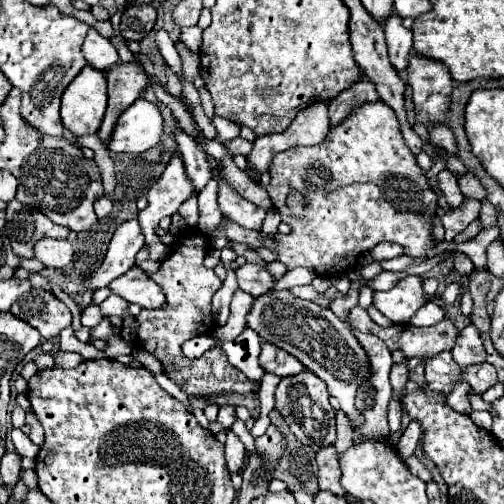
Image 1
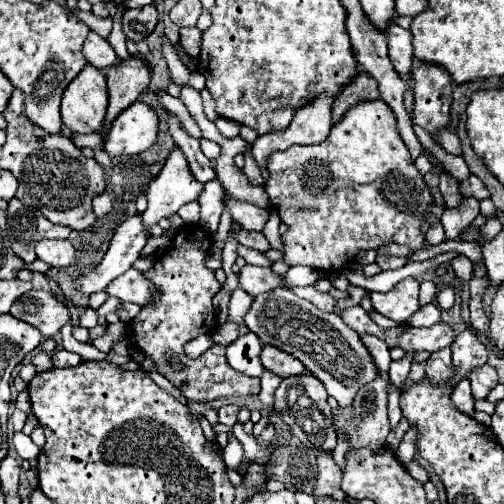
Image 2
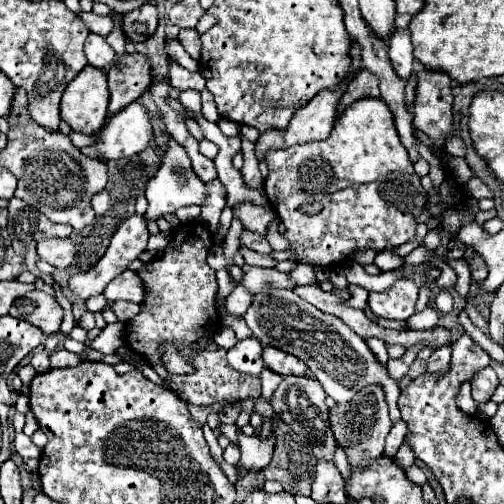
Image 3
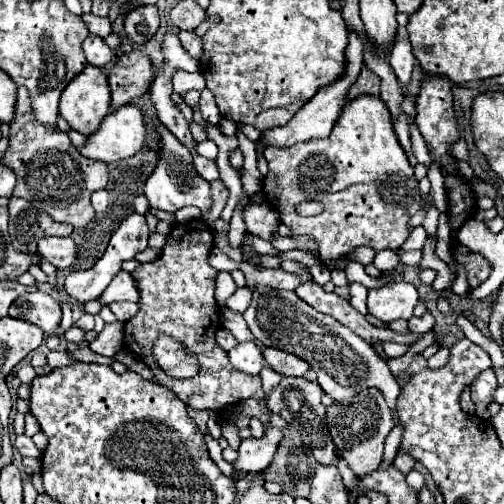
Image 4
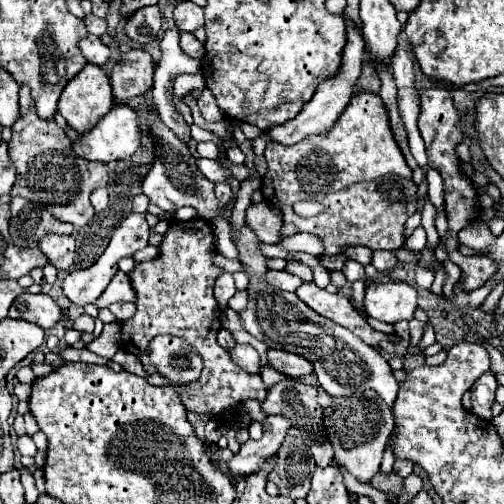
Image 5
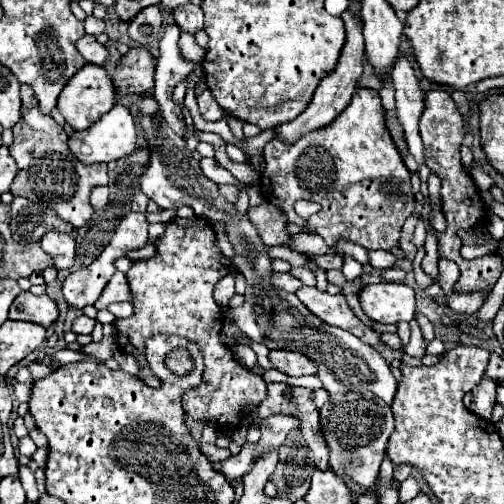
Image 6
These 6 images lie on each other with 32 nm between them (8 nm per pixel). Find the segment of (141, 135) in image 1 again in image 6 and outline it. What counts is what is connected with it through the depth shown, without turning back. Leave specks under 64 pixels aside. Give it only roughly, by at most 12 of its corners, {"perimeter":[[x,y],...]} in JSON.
{"perimeter":[[116,104],[70,138],[84,164],[112,162],[136,150],[136,120]]}

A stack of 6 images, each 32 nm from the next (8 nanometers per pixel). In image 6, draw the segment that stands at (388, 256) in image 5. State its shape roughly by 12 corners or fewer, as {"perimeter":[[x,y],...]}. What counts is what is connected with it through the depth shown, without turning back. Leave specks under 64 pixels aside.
{"perimeter":[[388,250],[370,252],[370,264],[386,270],[396,264],[396,256]]}

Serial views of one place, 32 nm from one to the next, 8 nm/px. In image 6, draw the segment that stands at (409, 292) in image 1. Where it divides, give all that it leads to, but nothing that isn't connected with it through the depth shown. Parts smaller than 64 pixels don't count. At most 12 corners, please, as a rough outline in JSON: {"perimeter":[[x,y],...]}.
{"perimeter":[[366,284],[360,304],[382,324],[410,322],[416,294],[406,284]]}

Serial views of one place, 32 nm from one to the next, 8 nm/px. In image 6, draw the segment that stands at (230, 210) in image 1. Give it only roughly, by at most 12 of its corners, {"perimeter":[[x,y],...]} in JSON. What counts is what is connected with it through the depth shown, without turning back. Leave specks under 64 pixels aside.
{"perimeter":[[274,204],[248,208],[248,218],[266,246],[284,246],[284,212]]}

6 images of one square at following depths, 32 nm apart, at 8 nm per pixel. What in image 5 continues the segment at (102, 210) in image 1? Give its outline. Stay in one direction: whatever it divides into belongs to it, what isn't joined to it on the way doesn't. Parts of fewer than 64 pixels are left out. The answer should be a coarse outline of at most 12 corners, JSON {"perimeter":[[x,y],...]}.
{"perimeter":[[94,190],[92,200],[94,210],[102,212],[108,206],[108,190]]}

